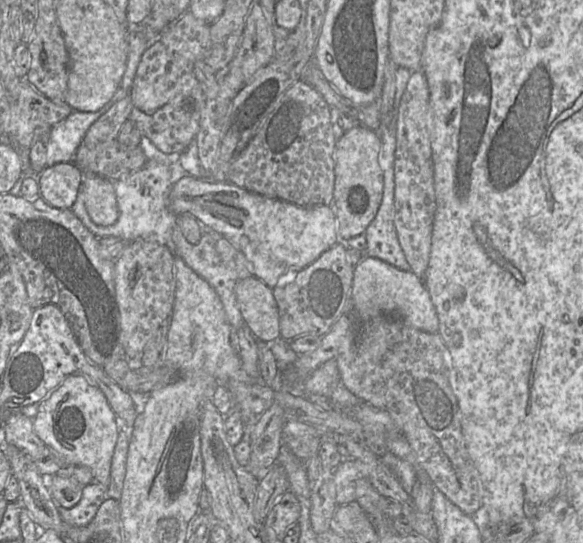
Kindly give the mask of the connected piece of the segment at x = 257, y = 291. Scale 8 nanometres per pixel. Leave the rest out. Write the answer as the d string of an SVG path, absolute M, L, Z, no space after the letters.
M257 277L239 280L235 294L242 317L253 335L262 341L280 337L280 321L273 290Z

